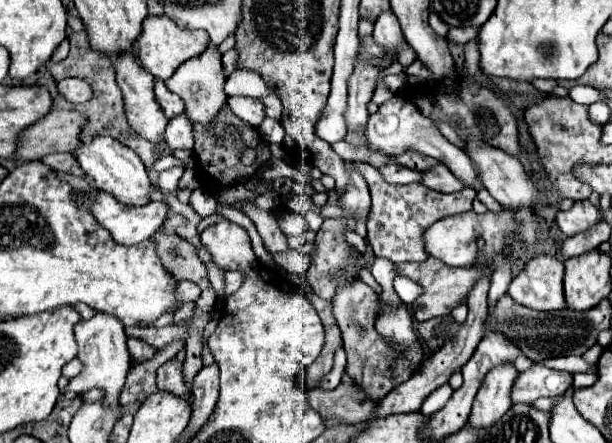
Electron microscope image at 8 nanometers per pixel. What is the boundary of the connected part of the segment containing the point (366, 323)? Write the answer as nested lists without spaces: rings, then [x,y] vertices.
[[[352,279],[338,283],[336,297],[332,299],[332,315],[342,331],[342,345],[348,355],[346,377],[352,379],[356,387],[362,387],[366,395],[382,399],[394,387],[408,381],[414,371],[410,371],[410,367],[406,367],[406,363],[402,363],[402,359],[390,351],[390,343],[386,343],[386,339],[374,331],[374,311],[378,311],[378,295],[364,281]]]

